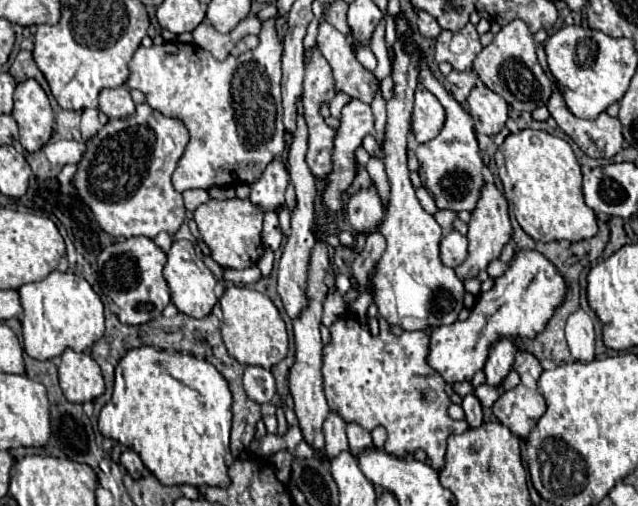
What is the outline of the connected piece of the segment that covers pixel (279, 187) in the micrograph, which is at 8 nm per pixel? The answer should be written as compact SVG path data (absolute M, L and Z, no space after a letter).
M272 162L262 178L250 186L250 202L256 204L262 212L278 212L280 228L284 234L290 232L290 210L284 202L284 192L288 186L288 172L282 162Z

